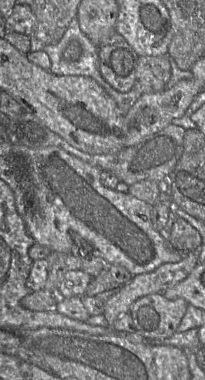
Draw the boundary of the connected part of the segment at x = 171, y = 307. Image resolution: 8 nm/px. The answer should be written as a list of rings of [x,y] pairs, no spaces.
[[[153,293],[137,299],[129,313],[138,334],[146,340],[160,340],[177,332],[188,304],[183,298],[170,300],[162,293]]]

